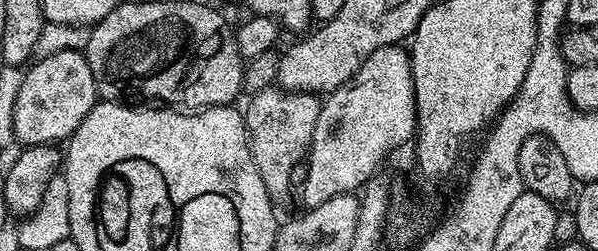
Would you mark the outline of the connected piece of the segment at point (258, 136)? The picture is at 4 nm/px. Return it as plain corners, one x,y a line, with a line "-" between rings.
276,85
267,87
263,92
252,95
249,103
243,106
245,116
245,131
249,137
251,156
255,160
255,168
259,168
259,176
263,176
263,184
267,188
269,197
274,203
281,204
289,198
289,193
294,193
293,173
302,169
303,163
309,157
309,145
315,136
315,124
319,120
322,99
315,94
304,94
298,90
283,90

